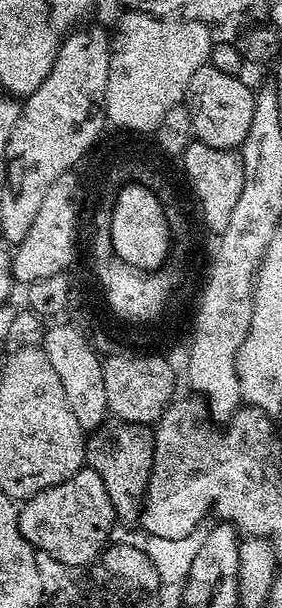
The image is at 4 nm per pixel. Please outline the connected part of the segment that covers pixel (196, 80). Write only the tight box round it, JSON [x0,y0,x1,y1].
[184,63,255,150]

